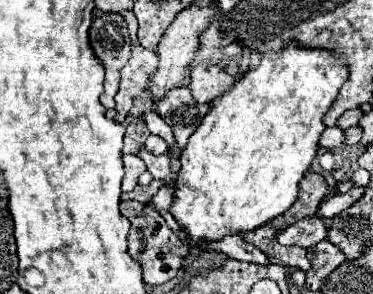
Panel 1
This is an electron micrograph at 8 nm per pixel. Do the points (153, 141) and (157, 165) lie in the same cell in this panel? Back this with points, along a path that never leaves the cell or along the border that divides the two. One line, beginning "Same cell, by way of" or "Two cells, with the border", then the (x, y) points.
Two cells, with the border (143, 147), (146, 147), (152, 154), (154, 154), (154, 156), (161, 156), (167, 154)

